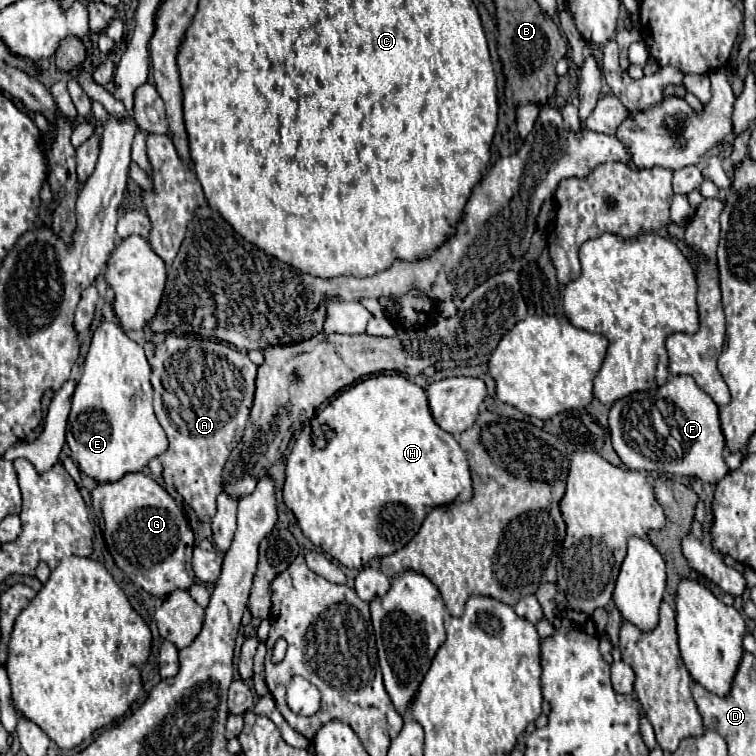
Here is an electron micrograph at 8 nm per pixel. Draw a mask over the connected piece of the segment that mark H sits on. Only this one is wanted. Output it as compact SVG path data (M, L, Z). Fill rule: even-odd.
M393 373L393 375L373 375L369 379L363 379L355 385L351 385L349 389L345 389L343 393L339 393L323 411L319 411L313 419L311 419L311 431L305 437L295 439L295 445L287 457L285 463L285 485L283 485L283 499L287 509L293 511L293 515L297 517L297 523L303 531L303 535L317 545L319 549L323 549L323 553L327 553L329 557L333 557L335 561L339 561L341 565L349 567L349 569L361 569L365 565L369 565L369 561L373 559L381 559L385 555L391 555L399 549L403 549L419 531L425 515L427 515L427 503L429 503L429 511L433 507L439 505L447 505L453 503L463 491L469 491L469 499L473 497L473 489L471 489L471 475L469 475L469 465L467 465L467 457L463 453L463 449L459 447L459 443L455 441L455 437L447 431L443 431L431 417L429 405L427 405L427 395L421 387L417 387L415 383L407 381L403 375Z

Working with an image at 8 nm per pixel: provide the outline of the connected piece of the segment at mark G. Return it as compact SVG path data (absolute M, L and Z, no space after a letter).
M129 473L115 483L101 483L93 489L91 497L107 549L115 565L135 585L161 599L175 589L189 591L195 583L191 565L195 535L177 499L145 473Z

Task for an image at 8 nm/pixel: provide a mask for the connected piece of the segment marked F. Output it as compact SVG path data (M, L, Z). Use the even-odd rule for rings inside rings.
M673 375L665 385L631 393L619 399L609 411L609 429L613 449L629 469L637 471L661 471L685 477L699 477L707 483L717 483L727 475L727 465L723 461L725 439L719 423L719 407L711 397L697 387L691 375ZM653 405L663 417L667 431L653 433Z

